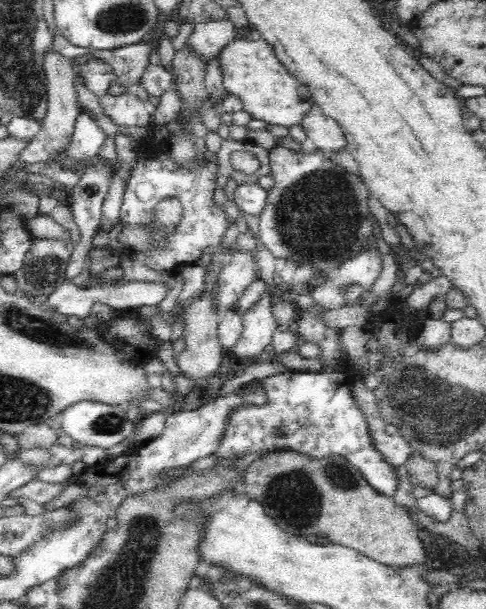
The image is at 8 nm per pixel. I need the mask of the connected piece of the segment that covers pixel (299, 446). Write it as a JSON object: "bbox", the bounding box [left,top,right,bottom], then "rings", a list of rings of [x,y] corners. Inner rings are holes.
{"bbox":[214,311,400,498],"rings":[[[298,311],[295,317],[295,323],[293,325],[293,329],[298,333],[299,338],[302,342],[311,342],[315,343],[320,347],[320,361],[326,361],[326,370],[322,370],[322,372],[297,372],[291,371],[284,375],[283,373],[276,374],[274,376],[262,378],[261,380],[257,380],[257,382],[261,382],[265,388],[267,388],[267,401],[264,404],[261,404],[260,407],[252,406],[251,404],[246,404],[246,406],[240,406],[236,412],[232,412],[230,414],[230,422],[228,422],[228,428],[226,428],[226,434],[224,434],[224,438],[222,438],[222,442],[220,442],[220,446],[218,446],[218,450],[216,450],[214,456],[216,458],[220,457],[233,457],[234,455],[245,456],[252,452],[258,452],[262,450],[274,451],[283,448],[292,448],[294,451],[308,453],[310,457],[325,457],[326,455],[338,454],[340,456],[346,457],[350,464],[354,465],[361,473],[362,476],[367,480],[367,483],[376,491],[378,494],[382,496],[386,496],[388,498],[393,498],[394,494],[398,490],[398,486],[400,486],[400,477],[398,477],[398,471],[396,471],[396,466],[388,463],[386,461],[386,457],[380,453],[380,449],[376,449],[374,447],[374,441],[372,441],[372,435],[370,435],[370,429],[368,429],[368,423],[366,422],[363,412],[360,410],[358,404],[353,399],[350,388],[352,388],[352,383],[355,381],[355,378],[350,377],[348,371],[348,363],[344,361],[342,357],[342,351],[340,348],[343,347],[342,341],[340,341],[341,331],[334,332],[332,330],[326,330],[322,323],[312,316],[309,312]]]}

